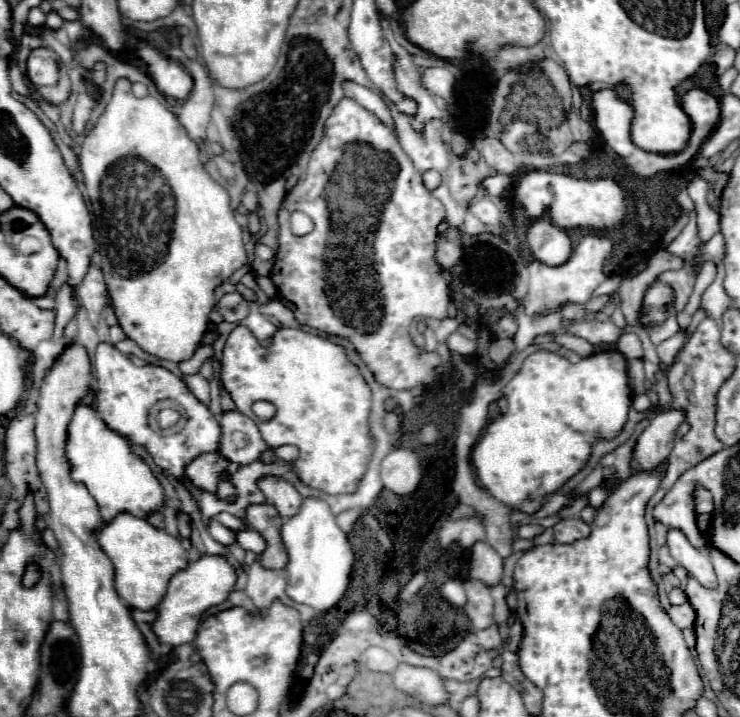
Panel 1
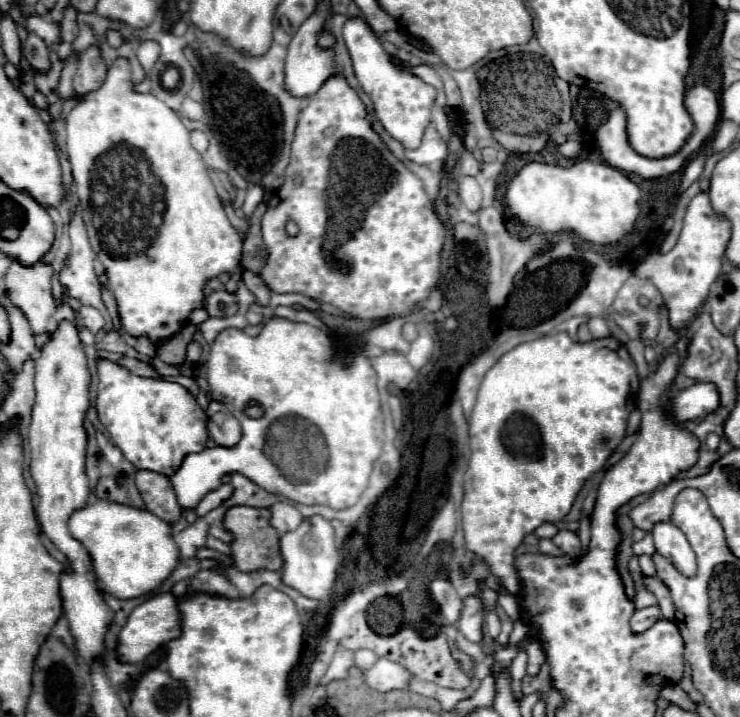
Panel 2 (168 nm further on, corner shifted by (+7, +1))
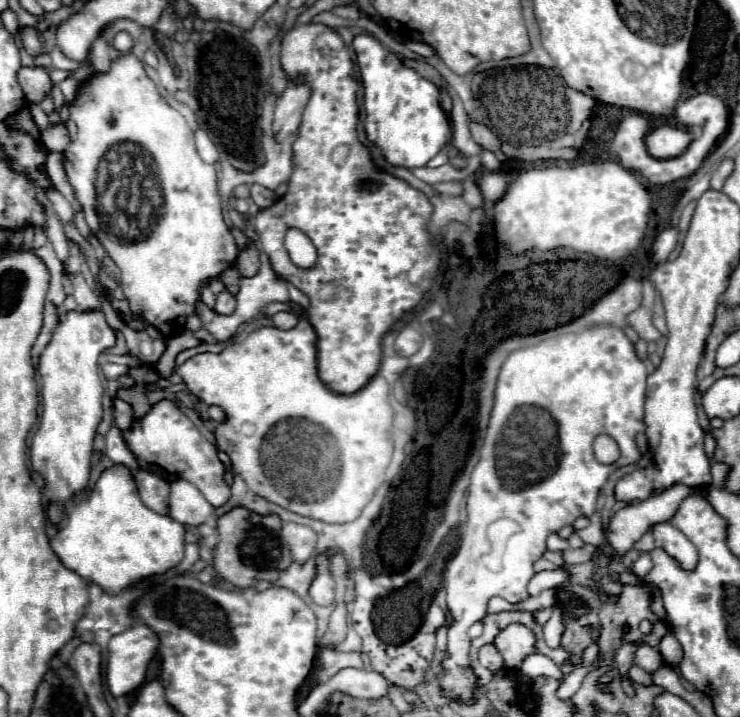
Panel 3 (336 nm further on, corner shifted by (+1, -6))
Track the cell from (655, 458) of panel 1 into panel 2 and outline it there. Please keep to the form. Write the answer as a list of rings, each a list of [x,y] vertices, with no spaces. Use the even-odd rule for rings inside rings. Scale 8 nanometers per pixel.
[[[695,382],[669,400],[669,412],[677,422],[703,418],[719,406],[719,390],[713,382]]]

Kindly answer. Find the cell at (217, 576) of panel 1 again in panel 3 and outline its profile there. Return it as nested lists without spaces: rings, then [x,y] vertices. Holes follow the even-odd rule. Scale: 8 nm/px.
[[[135,623],[109,641],[107,685],[115,697],[137,689],[145,681],[147,665],[159,647],[159,639],[147,625]]]

